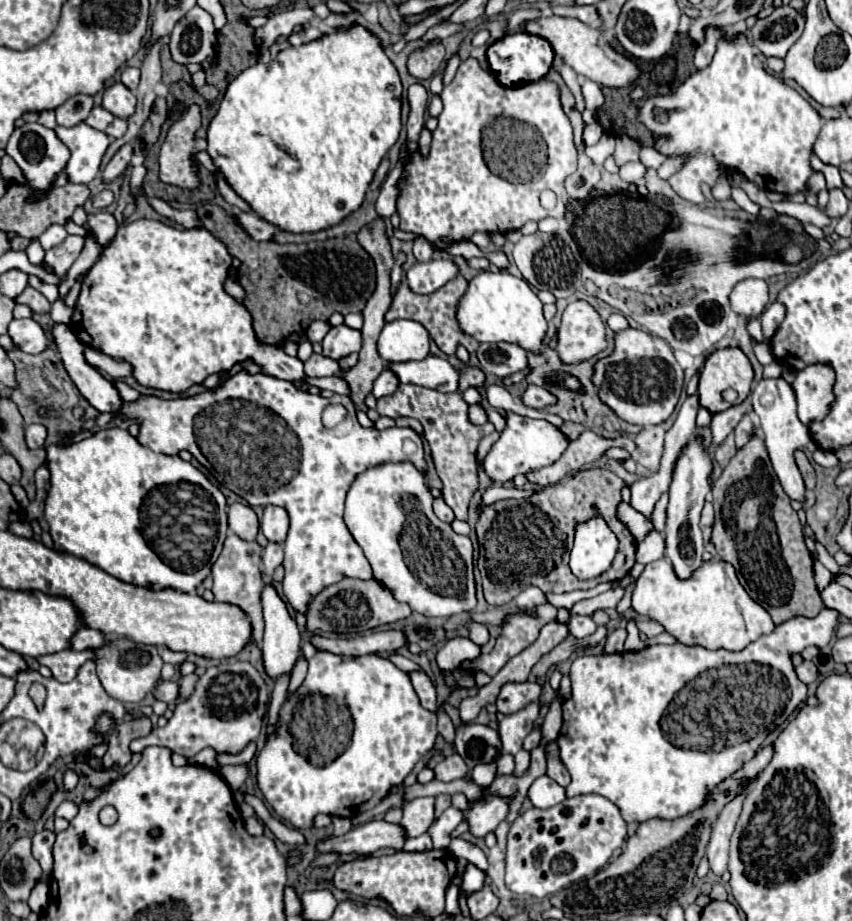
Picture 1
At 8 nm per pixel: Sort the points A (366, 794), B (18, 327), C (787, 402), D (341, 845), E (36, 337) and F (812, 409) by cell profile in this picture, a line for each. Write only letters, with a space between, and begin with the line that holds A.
A
B E
C
D
F

